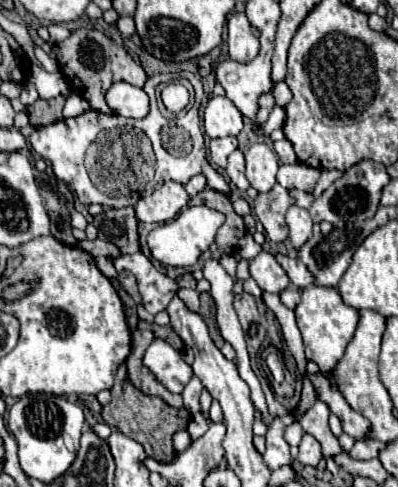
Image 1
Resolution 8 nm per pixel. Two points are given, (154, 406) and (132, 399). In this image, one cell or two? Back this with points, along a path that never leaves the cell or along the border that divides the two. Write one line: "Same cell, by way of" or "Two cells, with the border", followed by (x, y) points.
Same cell, by way of (143, 408)

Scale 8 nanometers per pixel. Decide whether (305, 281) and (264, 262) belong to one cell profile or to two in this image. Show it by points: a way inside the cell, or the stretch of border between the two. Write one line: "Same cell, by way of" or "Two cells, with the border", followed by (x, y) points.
Two cells, with the border (272, 251), (277, 263), (287, 273), (291, 285)

